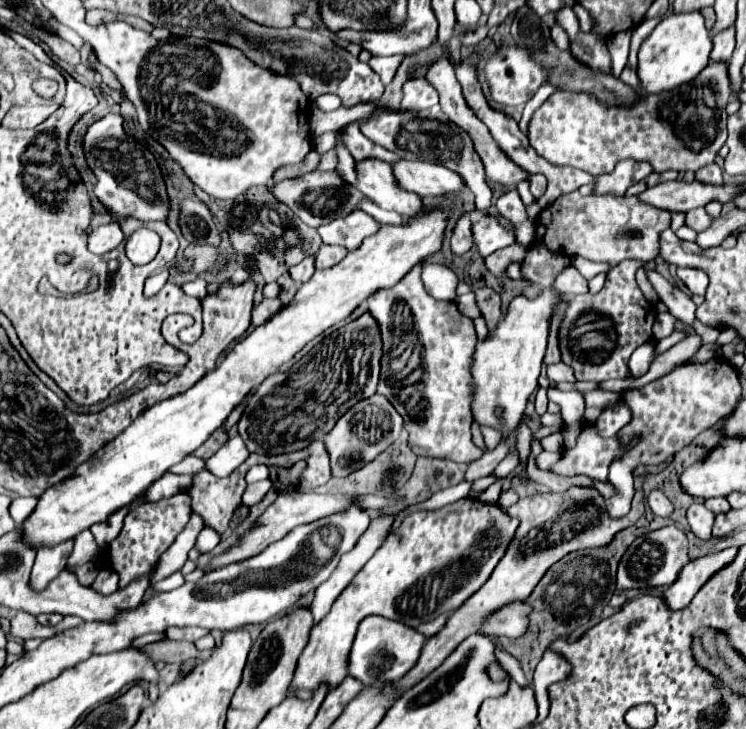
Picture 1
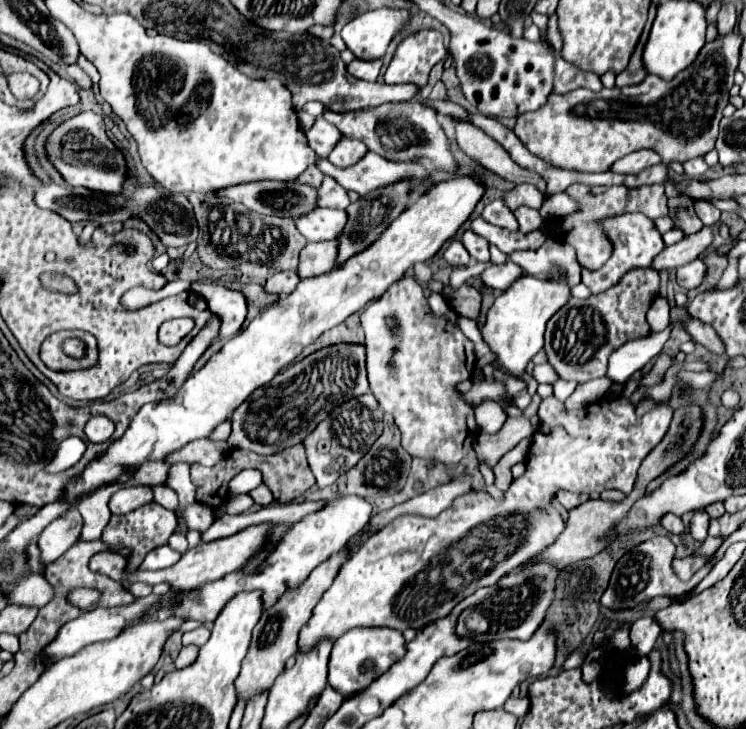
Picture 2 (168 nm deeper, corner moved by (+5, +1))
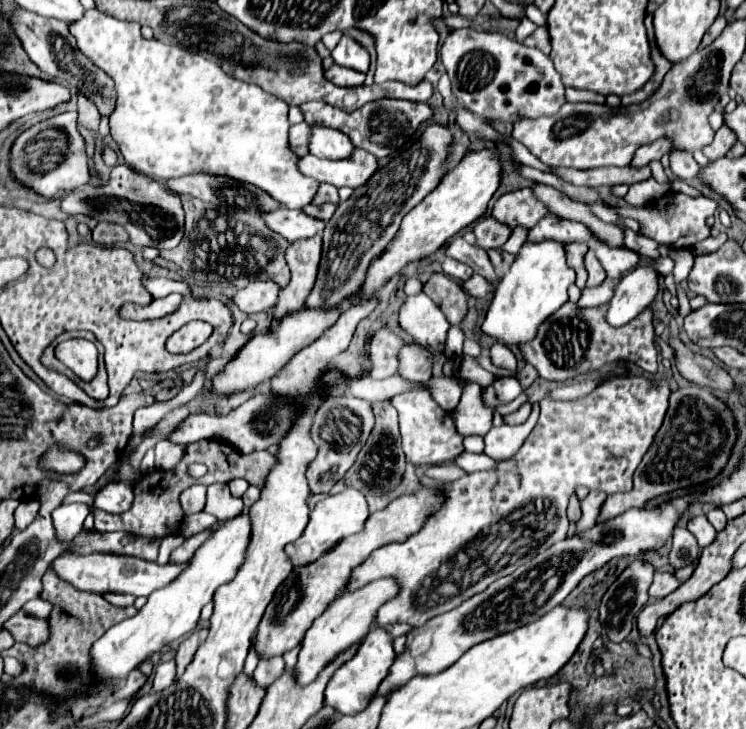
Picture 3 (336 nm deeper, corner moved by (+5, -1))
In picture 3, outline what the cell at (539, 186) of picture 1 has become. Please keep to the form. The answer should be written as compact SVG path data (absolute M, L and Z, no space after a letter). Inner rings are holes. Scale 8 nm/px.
M520 188L500 196L492 208L492 216L510 228L532 228L550 210L534 196L532 188Z

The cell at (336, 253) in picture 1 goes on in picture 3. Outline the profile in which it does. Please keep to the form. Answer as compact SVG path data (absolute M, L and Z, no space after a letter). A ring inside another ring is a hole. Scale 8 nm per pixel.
M312 236L306 240L296 240L288 246L286 262L292 272L290 284L280 290L280 298L274 308L274 320L284 318L284 314L292 314L292 310L300 310L306 296L312 290L312 284L316 280L318 264L322 254L322 238Z

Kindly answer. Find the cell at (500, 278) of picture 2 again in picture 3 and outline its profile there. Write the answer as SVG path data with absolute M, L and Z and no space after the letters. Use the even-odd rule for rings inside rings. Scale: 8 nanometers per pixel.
M474 274L470 280L462 282L462 290L464 290L468 296L474 296L474 298L486 298L486 296L488 296L488 290L494 290L496 284L498 284L498 280L496 280L494 286L492 286L492 284L488 284L482 276L476 276L476 274Z

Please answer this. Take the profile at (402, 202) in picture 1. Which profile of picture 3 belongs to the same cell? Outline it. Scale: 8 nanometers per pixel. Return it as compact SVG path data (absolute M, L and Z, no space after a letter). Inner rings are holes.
M324 126L312 128L312 138L308 140L310 154L328 160L344 160L352 154L352 150L354 144L344 132L334 128L324 128Z

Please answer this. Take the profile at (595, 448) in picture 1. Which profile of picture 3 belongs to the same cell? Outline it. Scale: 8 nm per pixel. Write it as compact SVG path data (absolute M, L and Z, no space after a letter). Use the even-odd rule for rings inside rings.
M628 376L606 380L596 390L578 400L542 400L540 418L534 430L512 458L500 460L492 470L466 474L460 480L446 484L444 490L448 498L442 510L430 516L424 528L410 536L406 542L394 542L374 550L370 558L352 572L346 592L352 592L356 588L362 588L366 582L386 576L398 580L400 594L378 610L378 626L394 622L424 626L434 616L460 606L462 600L486 590L486 586L494 580L512 574L516 568L530 562L538 552L544 552L558 540L566 538L566 506L576 486L586 486L590 490L600 488L600 492L606 494L632 490L632 474L638 468L648 446L652 444L654 434L662 426L664 414L668 410L668 396L670 384L666 380Z

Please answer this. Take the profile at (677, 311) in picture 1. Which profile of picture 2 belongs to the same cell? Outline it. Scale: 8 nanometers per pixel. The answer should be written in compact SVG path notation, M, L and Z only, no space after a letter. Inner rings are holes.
M688 316L684 328L686 328L686 332L688 332L688 334L698 342L698 344L706 346L706 348L712 350L714 354L722 354L722 352L724 352L724 346L722 346L722 342L720 342L720 338L716 336L716 332L714 332L712 326L702 324L700 320Z

